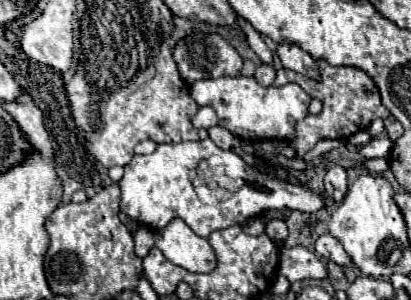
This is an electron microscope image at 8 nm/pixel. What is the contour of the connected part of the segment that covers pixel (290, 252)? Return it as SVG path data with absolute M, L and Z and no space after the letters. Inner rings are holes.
M304 246L280 247L278 271L290 283L296 280L324 280L328 278L328 268L318 260L314 252Z

